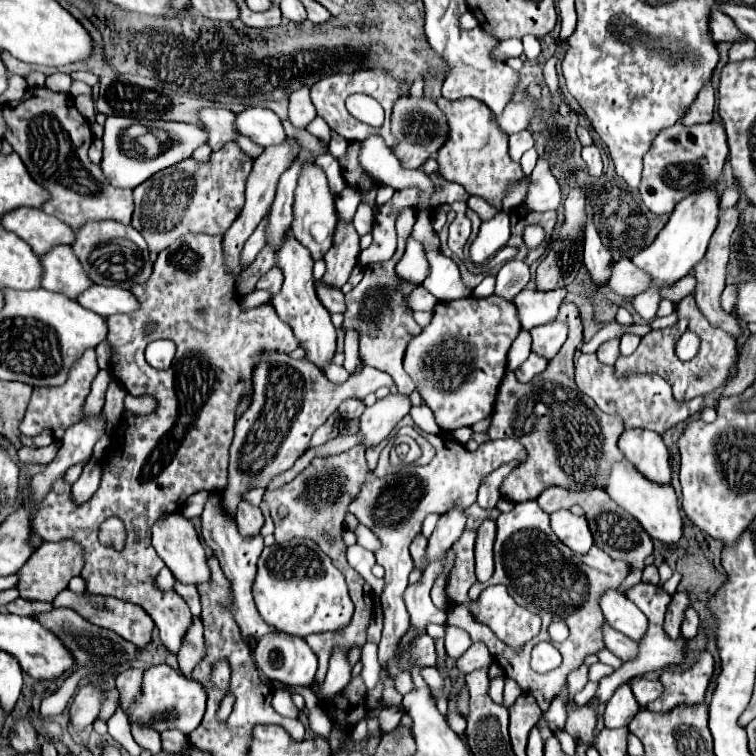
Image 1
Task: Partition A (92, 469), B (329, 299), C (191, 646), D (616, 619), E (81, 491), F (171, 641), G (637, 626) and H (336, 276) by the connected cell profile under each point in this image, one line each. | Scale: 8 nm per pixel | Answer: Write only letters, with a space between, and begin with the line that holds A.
A E
B
C
D G
F
H

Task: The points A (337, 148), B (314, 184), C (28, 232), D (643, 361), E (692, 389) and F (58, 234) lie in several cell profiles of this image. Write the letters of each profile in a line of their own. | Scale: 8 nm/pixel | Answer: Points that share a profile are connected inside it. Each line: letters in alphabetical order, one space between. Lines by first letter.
A
B
C F
D E

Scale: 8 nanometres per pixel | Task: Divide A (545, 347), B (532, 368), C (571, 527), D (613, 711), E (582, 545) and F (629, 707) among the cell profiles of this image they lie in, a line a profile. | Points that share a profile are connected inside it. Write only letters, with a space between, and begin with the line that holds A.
A
B
C E
D F

